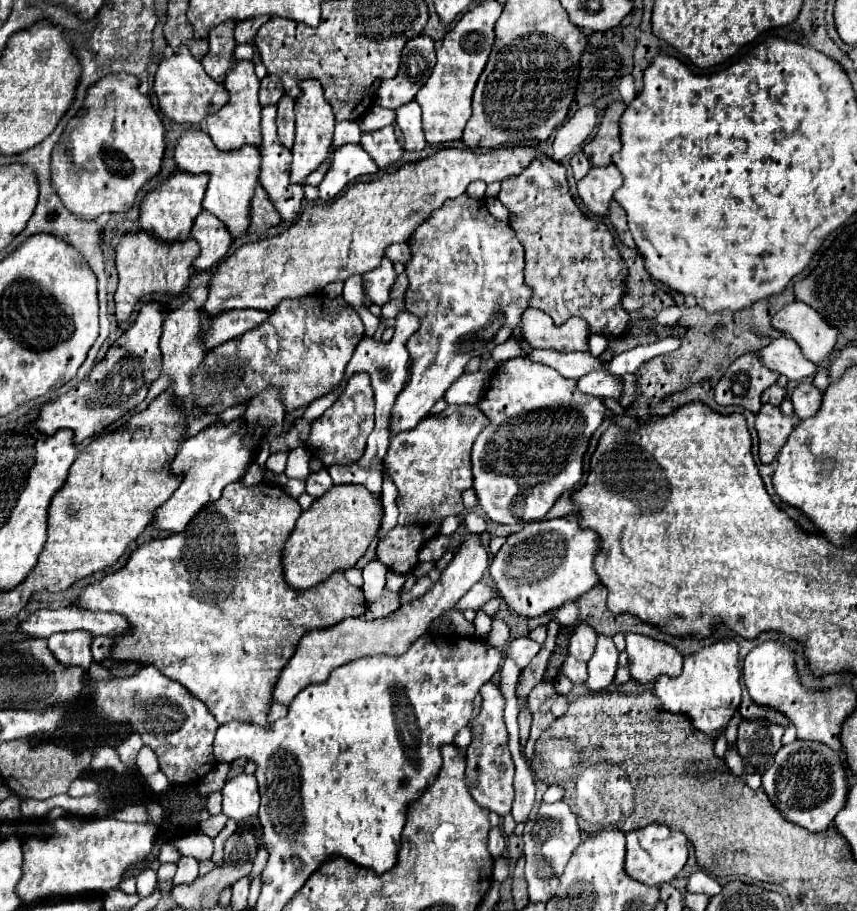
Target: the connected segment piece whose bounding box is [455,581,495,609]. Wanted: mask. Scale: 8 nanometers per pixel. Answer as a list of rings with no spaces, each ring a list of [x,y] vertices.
[[[479,581],[479,583],[475,583],[475,585],[459,599],[459,603],[457,603],[455,609],[477,609],[477,607],[485,605],[485,603],[487,603],[489,599],[493,599],[493,597],[495,597],[495,591],[493,591],[487,583]]]

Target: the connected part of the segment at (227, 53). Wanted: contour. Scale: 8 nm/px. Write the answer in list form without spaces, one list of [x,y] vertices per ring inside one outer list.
[[[225,21],[209,31],[209,53],[203,57],[203,67],[217,83],[225,79],[227,69],[235,61],[233,29],[235,29],[235,21]]]

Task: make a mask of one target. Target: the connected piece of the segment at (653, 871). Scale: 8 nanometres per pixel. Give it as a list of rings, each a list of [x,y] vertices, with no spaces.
[[[647,825],[645,829],[627,833],[627,857],[625,857],[625,871],[635,881],[645,885],[661,885],[669,883],[687,863],[687,837],[679,831],[673,831],[665,825]]]

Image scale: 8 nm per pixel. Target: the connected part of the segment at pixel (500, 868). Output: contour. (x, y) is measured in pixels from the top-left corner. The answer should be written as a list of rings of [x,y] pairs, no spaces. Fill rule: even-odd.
[[[499,857],[499,859],[495,861],[493,877],[495,877],[497,881],[505,881],[505,879],[507,879],[507,875],[509,875],[509,861],[507,861],[505,857]]]

